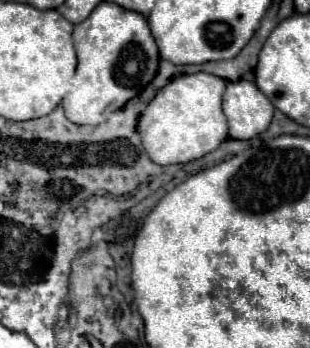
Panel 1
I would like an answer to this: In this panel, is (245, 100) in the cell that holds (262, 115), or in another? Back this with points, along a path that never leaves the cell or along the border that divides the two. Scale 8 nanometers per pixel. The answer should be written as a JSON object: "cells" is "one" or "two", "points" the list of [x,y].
{"cells":"one","points":[[256,107]]}

